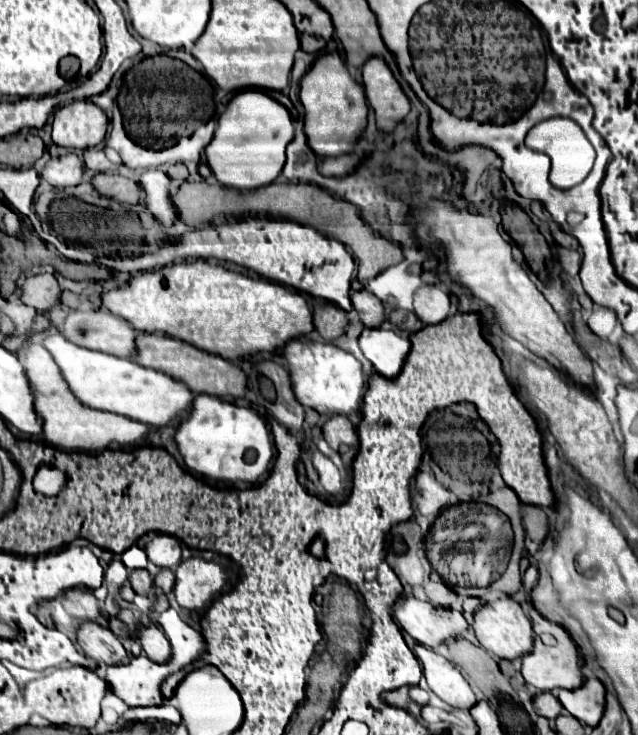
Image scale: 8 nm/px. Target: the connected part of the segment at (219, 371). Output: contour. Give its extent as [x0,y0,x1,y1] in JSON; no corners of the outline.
[130,333,248,399]

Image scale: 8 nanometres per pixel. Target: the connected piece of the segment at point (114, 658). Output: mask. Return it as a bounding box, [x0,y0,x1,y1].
[78,621,128,665]

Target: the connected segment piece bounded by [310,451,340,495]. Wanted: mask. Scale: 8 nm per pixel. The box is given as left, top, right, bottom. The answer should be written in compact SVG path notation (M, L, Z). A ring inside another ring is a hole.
M310 451L310 455L312 455L312 465L320 477L320 485L328 493L336 495L340 491L340 473L338 473L336 465L326 455L322 455L320 451Z

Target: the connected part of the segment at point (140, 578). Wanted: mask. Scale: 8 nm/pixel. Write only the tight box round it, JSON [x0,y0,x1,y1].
[128,569,152,595]

